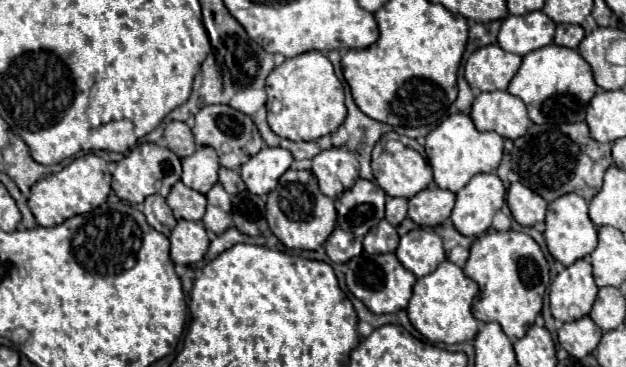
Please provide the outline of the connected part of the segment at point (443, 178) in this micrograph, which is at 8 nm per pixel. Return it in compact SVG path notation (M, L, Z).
M456 112L448 116L436 130L426 136L426 156L434 170L434 182L450 192L458 192L464 188L472 176L480 172L494 172L502 160L504 140L496 132L480 132L476 130L472 118L468 114Z

